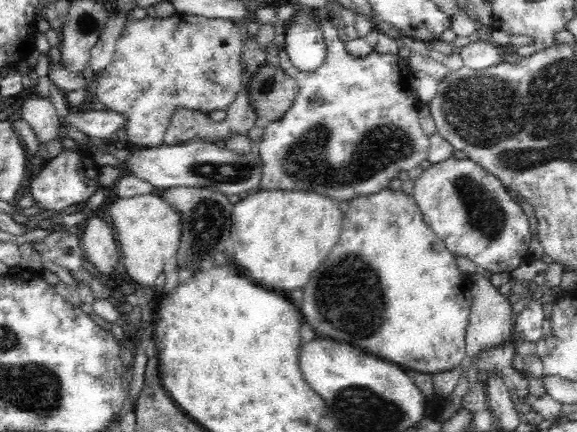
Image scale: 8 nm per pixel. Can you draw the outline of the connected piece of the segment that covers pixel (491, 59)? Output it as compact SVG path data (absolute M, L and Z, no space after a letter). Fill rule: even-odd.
M486 39L470 42L457 51L462 57L464 66L474 70L490 68L505 61L504 50Z

